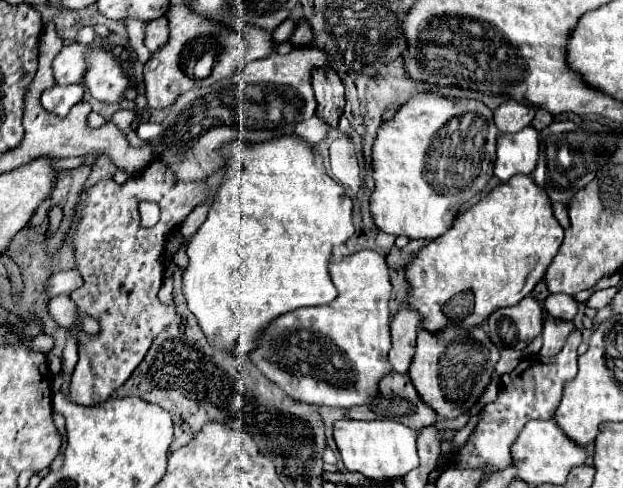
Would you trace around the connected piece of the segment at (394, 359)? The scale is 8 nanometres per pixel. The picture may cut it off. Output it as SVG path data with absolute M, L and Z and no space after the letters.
M403 305L391 323L391 351L387 359L395 373L409 371L415 353L417 329L419 329L417 313L413 313L413 309Z

